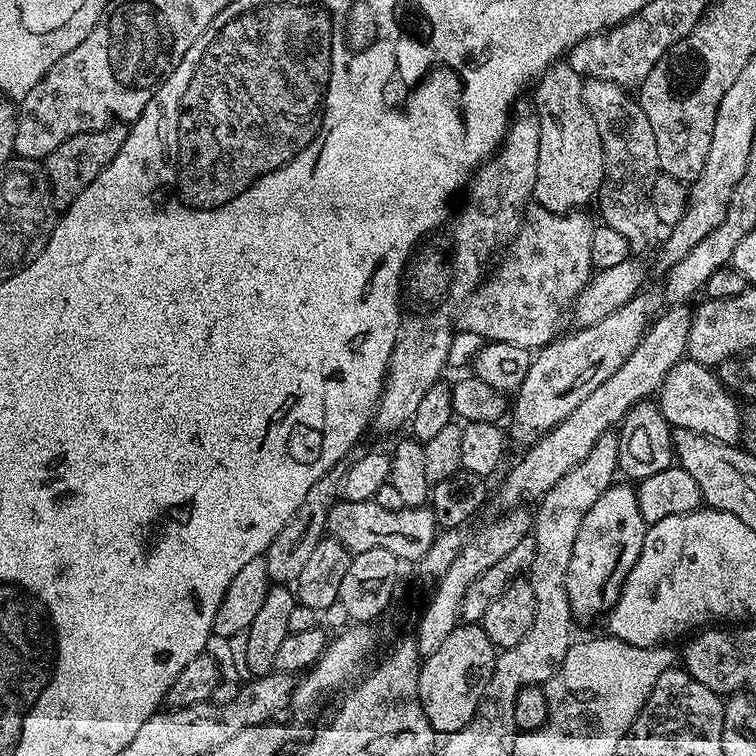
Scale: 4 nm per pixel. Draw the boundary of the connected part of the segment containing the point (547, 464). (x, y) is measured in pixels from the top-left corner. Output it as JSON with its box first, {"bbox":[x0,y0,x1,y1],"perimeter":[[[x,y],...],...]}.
{"bbox":[500,303,693,507],"perimeter":[[[687,303],[665,307],[648,325],[634,354],[630,354],[628,361],[618,370],[618,374],[610,374],[610,378],[606,378],[606,382],[598,386],[598,390],[586,397],[586,402],[582,402],[582,406],[574,409],[574,414],[570,414],[558,426],[543,433],[529,447],[533,448],[509,470],[508,477],[500,488],[500,500],[505,507],[524,506],[529,503],[527,500],[539,502],[556,485],[558,478],[565,476],[575,464],[586,458],[586,454],[590,454],[594,442],[600,436],[615,429],[624,415],[636,404],[647,401],[659,393],[666,374],[677,362],[685,359],[693,313],[693,309],[688,307]]]}

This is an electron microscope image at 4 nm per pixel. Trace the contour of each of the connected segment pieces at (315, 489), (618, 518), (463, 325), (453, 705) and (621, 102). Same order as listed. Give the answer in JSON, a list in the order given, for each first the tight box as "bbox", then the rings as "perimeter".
[{"bbox":[264,459,349,586],"perimeter":[[[342,459],[325,476],[318,478],[318,482],[314,482],[314,486],[310,486],[310,494],[306,494],[302,506],[298,506],[294,518],[290,518],[290,522],[286,522],[286,526],[280,531],[278,538],[274,538],[274,542],[264,556],[269,581],[280,586],[288,586],[299,581],[306,562],[310,562],[310,554],[314,554],[314,546],[318,546],[318,542],[325,539],[328,515],[338,499],[340,483],[346,474],[348,465],[349,461]]]},{"bbox":[564,483,646,617],"perimeter":[[[613,483],[612,487],[598,498],[598,502],[590,506],[586,518],[582,518],[582,526],[578,526],[578,538],[574,538],[574,554],[570,554],[570,570],[566,574],[564,589],[577,617],[596,616],[599,612],[601,615],[607,613],[609,608],[615,607],[620,587],[630,574],[634,562],[638,562],[640,557],[646,525],[638,510],[635,487],[620,483]]]},{"bbox":[458,206,594,350],"perimeter":[[[532,206],[523,213],[520,228],[507,245],[508,256],[501,255],[494,271],[479,288],[463,301],[460,308],[458,328],[472,336],[485,336],[483,339],[497,344],[509,344],[529,350],[539,350],[551,344],[561,331],[560,319],[576,303],[576,295],[586,287],[594,275],[590,242],[594,238],[594,220],[584,210],[575,212],[547,212],[545,208]]]},{"bbox":[420,623,497,733],"perimeter":[[[461,623],[452,631],[450,638],[446,638],[446,642],[442,642],[438,650],[434,650],[434,654],[423,657],[420,665],[420,704],[436,733],[457,732],[462,730],[462,726],[466,726],[466,722],[470,722],[470,718],[474,718],[486,682],[496,665],[497,655],[496,645],[490,642],[490,638],[486,638],[486,630],[480,624]]]},{"bbox":[582,79,662,253],"perimeter":[[[585,79],[582,98],[586,102],[586,110],[590,110],[594,122],[598,122],[598,134],[602,138],[604,151],[604,183],[600,186],[598,197],[599,219],[618,230],[618,234],[626,238],[633,253],[648,252],[652,247],[653,251],[661,243],[662,226],[658,222],[658,214],[654,214],[654,202],[650,202],[650,190],[660,167],[658,146],[654,146],[654,130],[650,130],[650,121],[647,120],[639,99],[632,92],[609,80]]]}]

